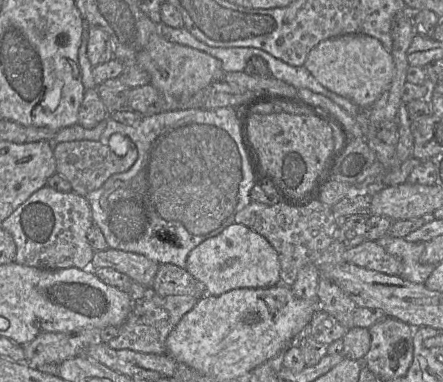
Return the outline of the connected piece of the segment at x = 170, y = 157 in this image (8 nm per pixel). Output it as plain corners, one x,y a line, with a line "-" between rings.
235,107
186,109
142,116
139,124
128,126
108,119
100,137
108,145
114,134
129,138
136,146
138,157
131,168
110,176
98,189
85,196
93,224
102,231
110,248
142,254
159,264
186,267
189,253
208,238
220,234
235,223
237,212
247,206
254,185
244,150
239,115

